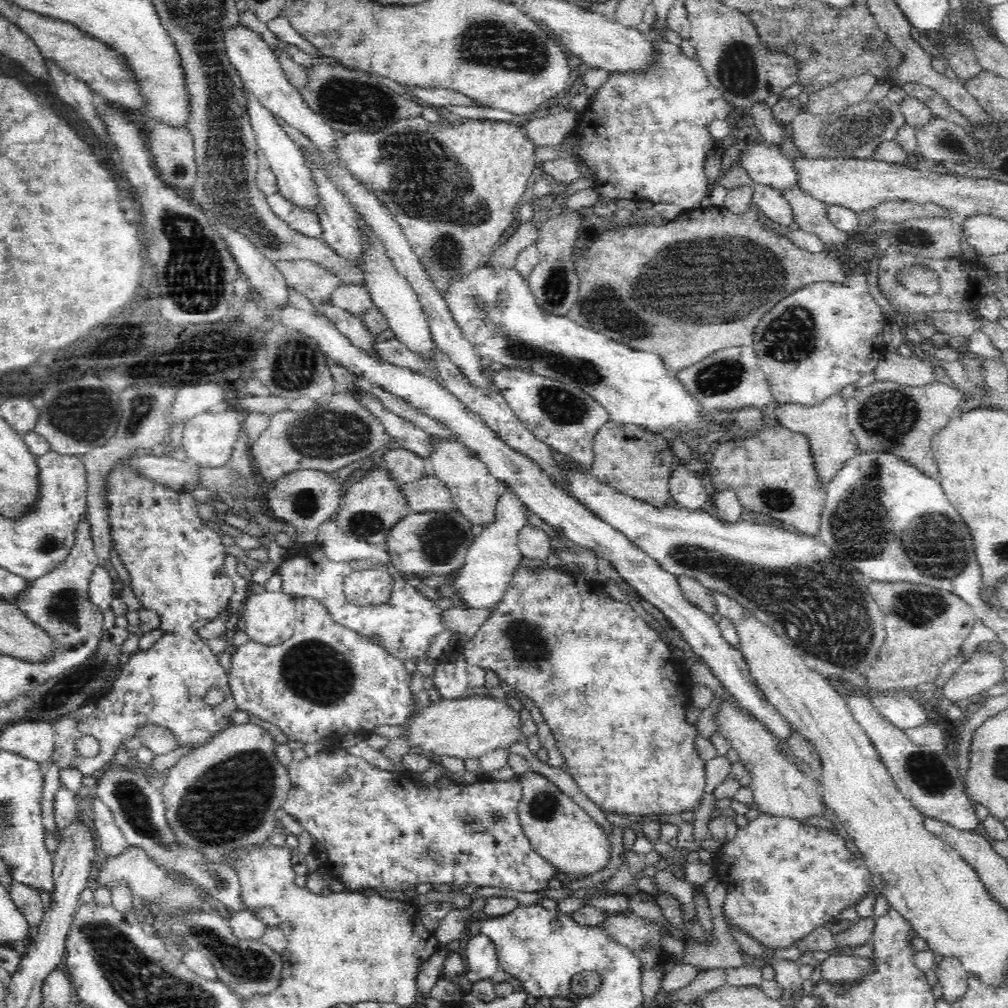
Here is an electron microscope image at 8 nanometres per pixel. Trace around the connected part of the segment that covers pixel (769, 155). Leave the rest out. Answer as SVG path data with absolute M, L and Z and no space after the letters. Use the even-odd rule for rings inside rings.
M752 144L742 151L740 166L747 172L754 185L764 185L776 190L797 185L791 161L782 155L777 146Z

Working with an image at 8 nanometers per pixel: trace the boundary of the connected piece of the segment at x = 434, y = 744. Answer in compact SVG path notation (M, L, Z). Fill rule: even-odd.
M469 693L460 699L440 699L438 704L431 704L418 712L408 724L407 740L409 746L419 746L422 752L427 755L436 754L438 756L458 757L462 760L467 758L479 758L485 752L501 748L508 750L512 744L525 741L522 732L522 720L520 711L514 710L506 700L498 700L489 696L478 696Z

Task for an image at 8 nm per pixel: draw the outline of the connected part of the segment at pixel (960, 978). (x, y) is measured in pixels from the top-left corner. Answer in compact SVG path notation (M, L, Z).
M943 957L938 960L937 977L942 986L943 998L954 1002L964 996L968 990L968 976L970 973L953 957Z

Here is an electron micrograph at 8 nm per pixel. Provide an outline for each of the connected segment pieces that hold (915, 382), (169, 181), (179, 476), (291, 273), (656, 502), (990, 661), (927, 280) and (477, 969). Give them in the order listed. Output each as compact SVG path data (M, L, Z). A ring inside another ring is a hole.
M886 351L874 368L876 381L890 380L906 386L922 386L935 380L934 367L927 359L919 359L914 355L909 357Z
M156 124L145 137L158 178L174 190L188 190L197 181L193 137L187 129Z
M167 453L161 456L134 454L132 465L140 469L142 475L178 491L194 493L196 489L201 488L200 468L202 466L188 458L178 460L178 458L170 458Z
M275 260L273 265L287 286L302 293L317 313L324 311L324 304L330 300L332 291L342 285L337 276L310 260Z
M610 421L598 430L593 444L595 452L591 475L611 490L649 504L658 510L672 504L669 478L676 456L671 443L660 433L653 433L642 425Z
M977 650L946 680L944 697L955 704L958 700L970 700L972 696L980 695L1005 680L1004 674L1006 665L1002 655Z
M904 265L895 274L895 280L912 294L934 296L940 292L940 275L924 265Z
M478 931L476 936L472 936L468 940L466 958L473 980L490 980L497 970L500 969L496 945L482 931Z

